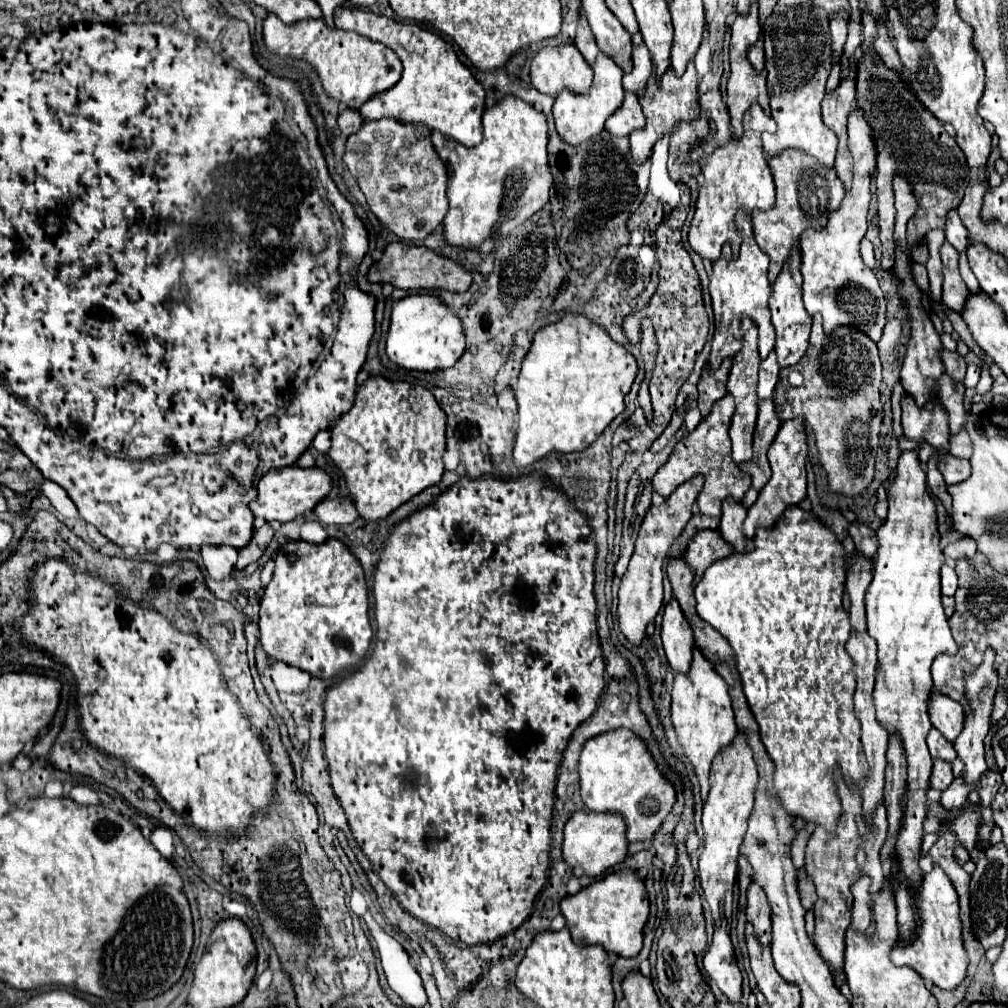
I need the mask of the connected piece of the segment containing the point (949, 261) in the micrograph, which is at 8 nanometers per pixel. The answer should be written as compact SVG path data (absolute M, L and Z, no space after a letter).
M944 241L942 249L940 249L940 257L942 257L942 273L944 273L944 287L942 287L942 301L946 307L954 309L954 311L962 311L968 297L970 297L970 291L968 287L964 285L960 273L958 273L958 257L960 253L948 245L948 241Z

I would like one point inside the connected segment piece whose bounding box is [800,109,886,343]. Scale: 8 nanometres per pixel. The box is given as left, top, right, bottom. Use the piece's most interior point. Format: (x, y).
(837, 284)

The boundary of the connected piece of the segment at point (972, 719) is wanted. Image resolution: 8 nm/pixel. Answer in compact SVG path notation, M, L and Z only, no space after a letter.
M986 649L982 665L976 671L964 675L964 681L966 681L966 701L968 701L970 711L966 713L964 729L958 735L958 739L954 741L954 747L956 747L958 757L964 761L964 775L962 777L964 777L964 781L968 785L978 785L980 779L988 771L988 765L984 761L984 737L990 731L990 715L992 715L994 695L996 695L996 687L998 687L998 673L994 669L994 657L996 657L996 651L994 649Z

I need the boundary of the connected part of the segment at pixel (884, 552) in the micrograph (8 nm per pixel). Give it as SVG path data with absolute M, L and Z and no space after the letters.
M904 451L898 461L898 477L888 493L888 517L882 527L876 531L878 535L878 553L874 563L874 579L866 591L866 613L868 613L868 633L878 643L878 669L876 669L876 687L874 687L874 705L876 717L880 725L888 729L888 733L898 731L902 735L902 743L908 759L908 809L904 815L904 825L898 835L896 855L900 861L900 869L908 881L916 881L920 877L920 843L922 843L922 821L926 817L926 789L930 785L930 769L932 759L926 747L926 735L932 729L928 721L928 697L934 689L930 667L938 653L954 655L958 651L956 641L950 633L948 619L942 609L942 593L940 593L940 567L944 563L944 555L938 547L940 533L936 525L936 507L932 497L926 491L926 475L918 465L918 451Z

